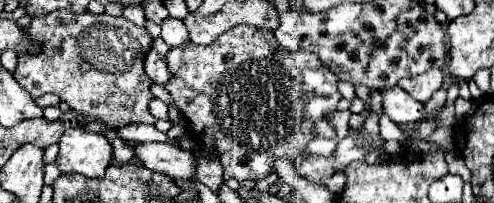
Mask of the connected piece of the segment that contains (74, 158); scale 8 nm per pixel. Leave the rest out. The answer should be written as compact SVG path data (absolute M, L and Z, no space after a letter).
M75 127L71 131L65 131L59 141L57 165L63 173L81 173L81 175L89 175L95 179L103 179L105 169L111 165L111 161L113 161L113 147L105 135L85 131L83 127Z

